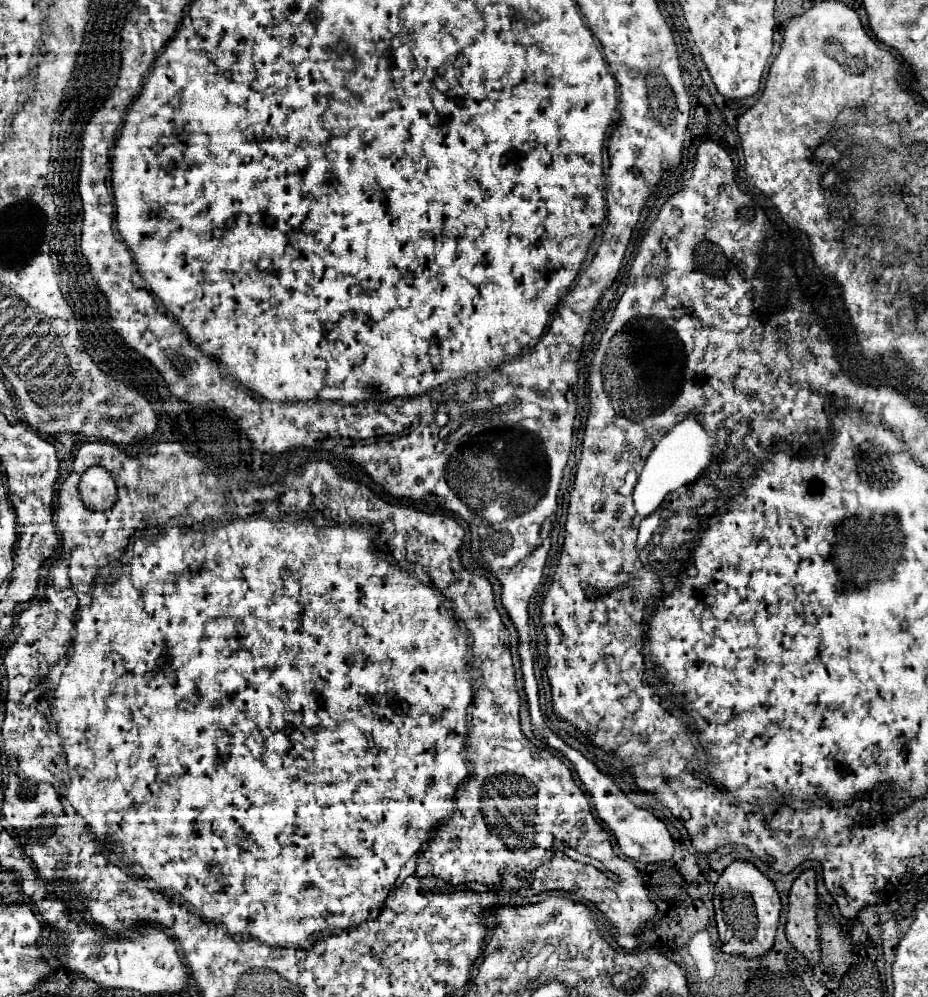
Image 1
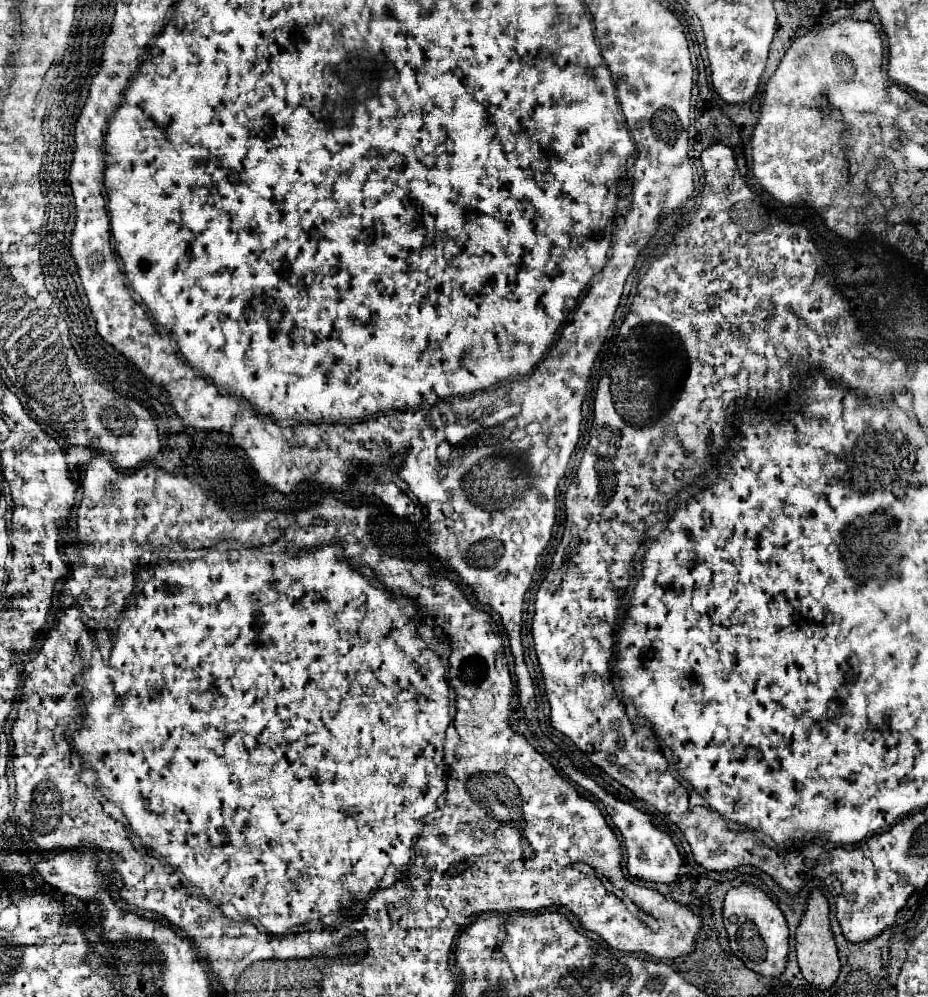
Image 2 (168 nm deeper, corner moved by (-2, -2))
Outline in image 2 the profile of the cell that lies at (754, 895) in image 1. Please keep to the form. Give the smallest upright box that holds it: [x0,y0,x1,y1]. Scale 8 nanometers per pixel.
[724,885,788,977]

